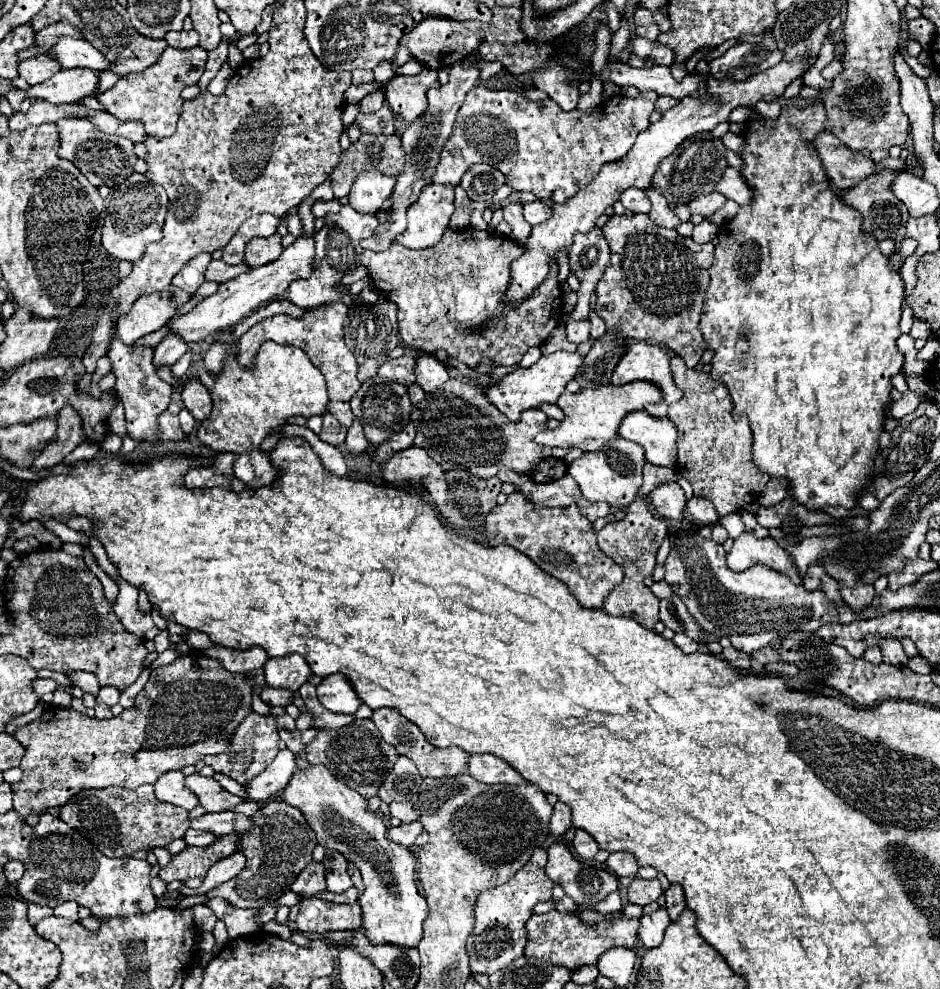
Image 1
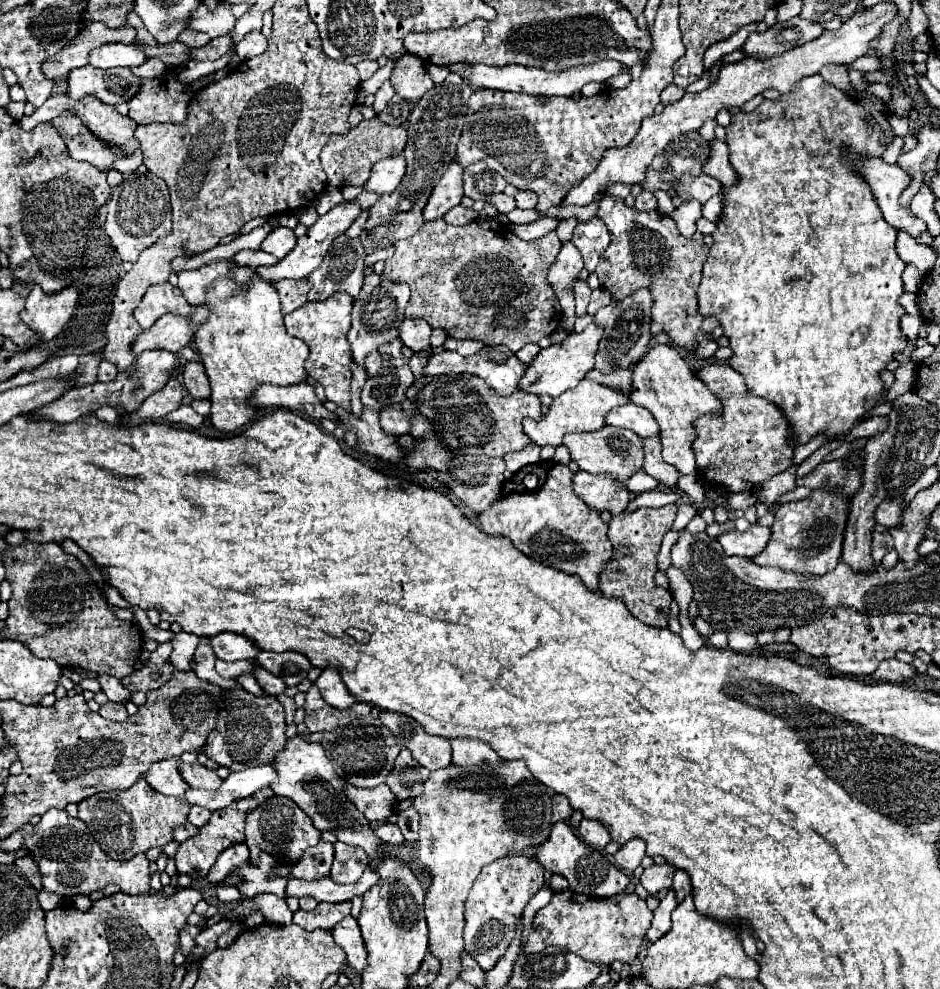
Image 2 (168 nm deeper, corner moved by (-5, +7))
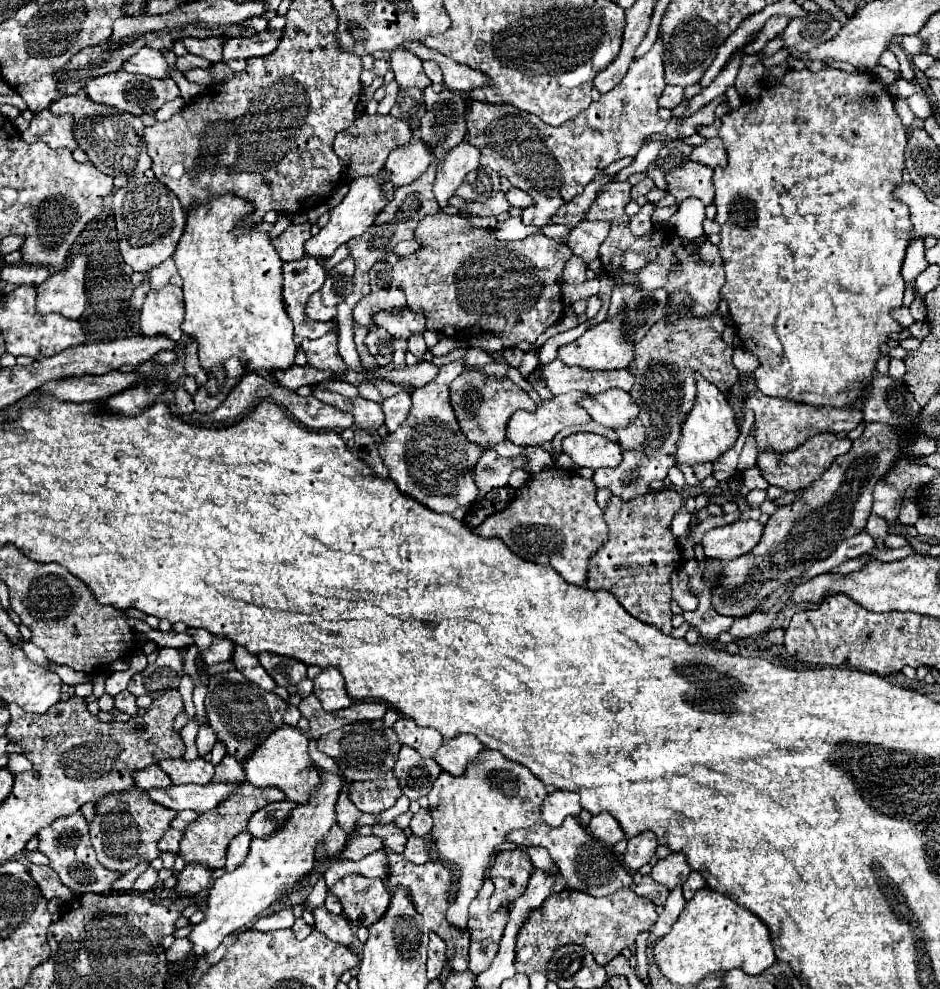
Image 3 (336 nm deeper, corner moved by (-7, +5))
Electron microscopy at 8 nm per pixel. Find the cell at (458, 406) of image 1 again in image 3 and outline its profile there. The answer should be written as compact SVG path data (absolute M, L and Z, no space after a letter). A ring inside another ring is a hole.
M463 370L463 374L459 374L459 378L455 378L455 382L451 384L449 398L465 438L469 442L475 442L483 450L507 440L507 422L511 414L515 414L515 410L537 410L537 404L529 392L521 390L511 380L497 380L493 376L481 374L479 370Z

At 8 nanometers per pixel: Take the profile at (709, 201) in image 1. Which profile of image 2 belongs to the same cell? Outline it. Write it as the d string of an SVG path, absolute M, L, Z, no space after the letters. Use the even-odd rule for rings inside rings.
M683 174L679 178L679 182L675 184L675 192L681 200L699 200L701 204L705 204L711 196L717 196L721 192L721 182L709 174Z

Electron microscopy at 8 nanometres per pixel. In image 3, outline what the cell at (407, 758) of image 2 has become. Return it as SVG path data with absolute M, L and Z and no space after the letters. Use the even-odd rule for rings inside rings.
M401 746L393 774L399 778L401 792L409 800L419 800L431 790L435 778L441 774L441 766L433 760L421 758L419 752L411 750L409 746Z

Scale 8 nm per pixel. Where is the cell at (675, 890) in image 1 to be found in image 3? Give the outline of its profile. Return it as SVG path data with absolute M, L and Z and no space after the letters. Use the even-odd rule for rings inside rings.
M691 872L689 878L687 878L687 882L683 884L683 896L685 896L685 900L689 900L689 898L691 898L697 890L701 890L701 888L705 888L703 876L701 876L699 872Z

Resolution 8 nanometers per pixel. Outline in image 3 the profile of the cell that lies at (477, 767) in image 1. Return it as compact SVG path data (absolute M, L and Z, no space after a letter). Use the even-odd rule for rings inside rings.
M459 734L455 738L447 738L443 746L435 754L435 762L449 774L463 774L475 758L485 750L485 746L473 734Z

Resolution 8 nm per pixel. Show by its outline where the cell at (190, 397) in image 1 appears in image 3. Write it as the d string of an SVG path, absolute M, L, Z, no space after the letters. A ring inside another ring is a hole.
M189 340L189 342L187 342L187 346L185 346L185 372L187 372L189 376L193 376L193 378L195 378L197 386L207 384L207 374L205 374L205 372L203 372L203 368L199 366L195 340Z

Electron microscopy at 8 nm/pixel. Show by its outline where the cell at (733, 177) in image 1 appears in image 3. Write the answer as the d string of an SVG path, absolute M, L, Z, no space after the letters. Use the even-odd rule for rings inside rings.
M709 138L701 146L695 146L689 158L713 170L727 166L727 154L725 154L721 138Z

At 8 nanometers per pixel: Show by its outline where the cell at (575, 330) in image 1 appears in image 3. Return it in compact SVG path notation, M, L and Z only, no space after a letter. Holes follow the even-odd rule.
M571 256L567 266L563 268L563 282L567 286L579 286L587 280L585 272L587 272L587 266L583 264L583 260L579 256Z

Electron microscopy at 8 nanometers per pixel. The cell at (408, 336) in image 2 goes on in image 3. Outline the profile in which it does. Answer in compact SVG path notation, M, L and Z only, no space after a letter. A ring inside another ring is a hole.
M409 308L399 312L377 312L375 324L385 328L393 338L403 338L403 340L409 340L411 334L425 332L425 316L411 312Z

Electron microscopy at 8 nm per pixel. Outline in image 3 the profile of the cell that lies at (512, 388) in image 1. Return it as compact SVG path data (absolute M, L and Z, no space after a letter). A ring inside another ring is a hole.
M621 316L605 320L605 322L589 328L581 338L561 346L559 348L559 360L565 362L565 366L577 366L577 368L583 368L583 370L593 370L593 372L627 368L633 360L633 344L623 338L621 320L623 320Z

